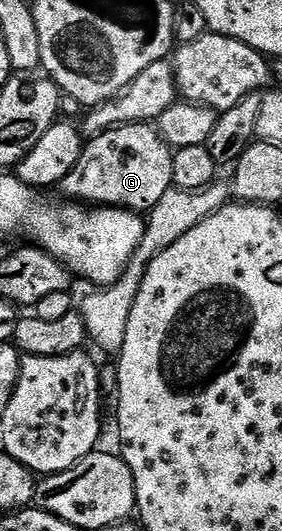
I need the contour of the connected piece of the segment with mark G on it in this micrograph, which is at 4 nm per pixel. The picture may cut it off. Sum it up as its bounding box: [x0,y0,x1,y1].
[58,122,174,213]

